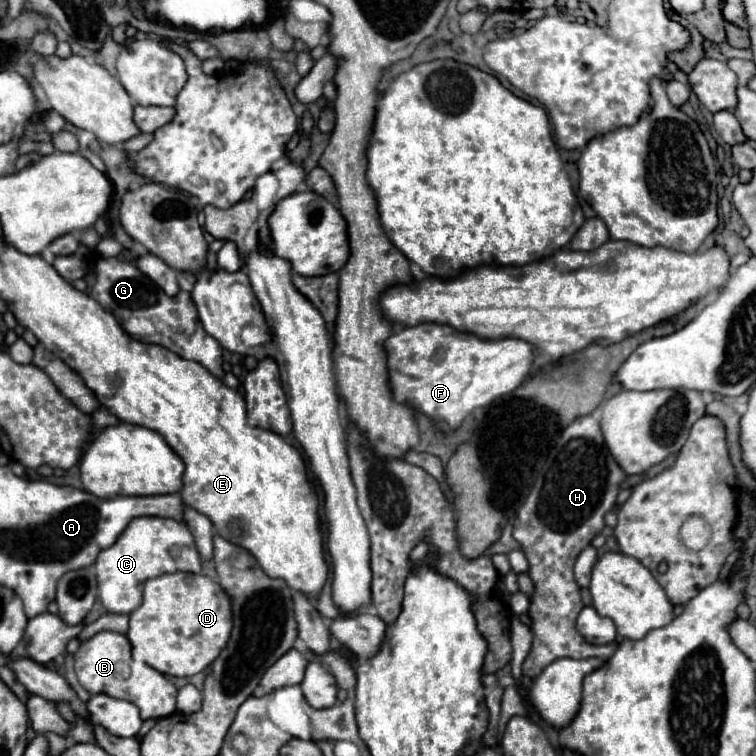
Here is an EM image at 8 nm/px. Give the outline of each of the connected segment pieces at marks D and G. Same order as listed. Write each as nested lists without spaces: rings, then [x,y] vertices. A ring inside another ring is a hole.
[[[174,572],[162,574],[144,584],[144,602],[130,614],[130,630],[126,636],[132,642],[132,656],[136,660],[142,660],[154,670],[168,676],[194,676],[204,668],[208,668],[218,658],[220,650],[224,650],[228,644],[230,632],[232,632],[230,596],[220,588],[220,584],[202,574]]]
[[[96,258],[94,268],[96,268],[96,284],[92,288],[92,298],[98,300],[104,310],[112,312],[118,322],[124,322],[130,316],[150,318],[156,326],[156,334],[150,336],[148,342],[160,344],[186,360],[200,362],[210,374],[214,374],[216,378],[224,378],[222,346],[210,334],[206,334],[190,292],[180,290],[178,298],[168,298],[164,290],[156,286],[140,270],[136,270],[132,262],[120,262],[118,258]]]

